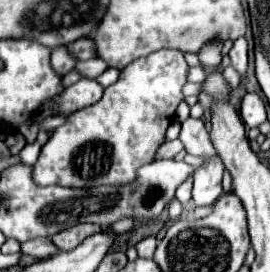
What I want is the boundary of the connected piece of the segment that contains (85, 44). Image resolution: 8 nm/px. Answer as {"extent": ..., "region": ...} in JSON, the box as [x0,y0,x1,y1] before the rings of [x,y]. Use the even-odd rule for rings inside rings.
{"extent":[67,39,95,61],"region":[[[77,39],[77,43],[67,45],[67,49],[71,51],[71,55],[75,55],[77,61],[87,61],[87,59],[95,57],[95,49],[89,39]]]}

